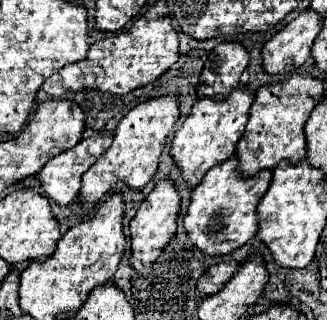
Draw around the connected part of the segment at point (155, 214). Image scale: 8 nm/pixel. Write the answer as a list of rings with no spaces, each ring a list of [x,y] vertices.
[[[161,179],[143,199],[141,207],[137,209],[137,215],[129,223],[131,229],[131,265],[141,273],[147,275],[151,271],[151,263],[159,257],[161,249],[173,239],[177,231],[177,217],[181,209],[181,195],[177,191],[177,185],[171,179]]]

